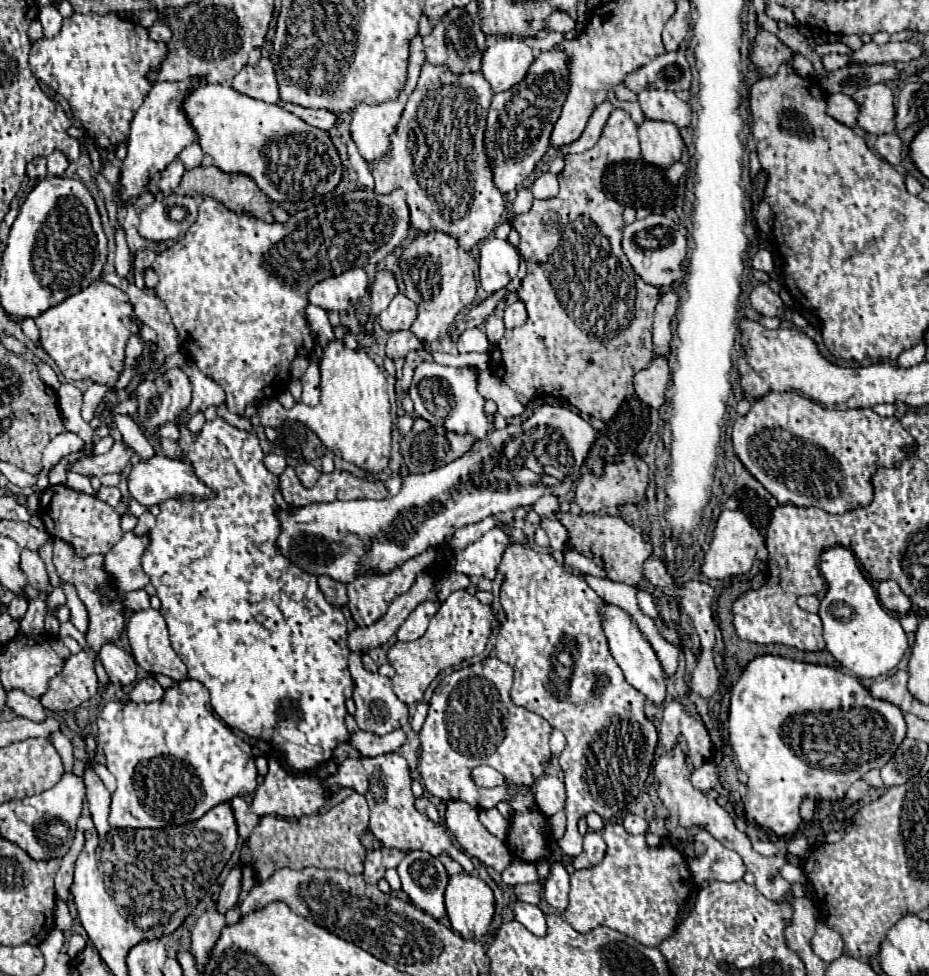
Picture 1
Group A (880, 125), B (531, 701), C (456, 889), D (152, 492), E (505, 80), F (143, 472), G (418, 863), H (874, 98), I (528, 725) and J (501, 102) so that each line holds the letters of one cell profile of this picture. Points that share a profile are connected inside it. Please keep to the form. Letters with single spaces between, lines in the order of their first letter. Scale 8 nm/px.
A H
B
C
D F
E
G
I
J

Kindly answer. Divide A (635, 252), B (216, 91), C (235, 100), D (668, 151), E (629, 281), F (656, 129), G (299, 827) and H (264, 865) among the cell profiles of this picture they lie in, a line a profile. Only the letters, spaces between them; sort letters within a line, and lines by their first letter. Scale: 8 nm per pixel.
A
B C
D F
E
G H

